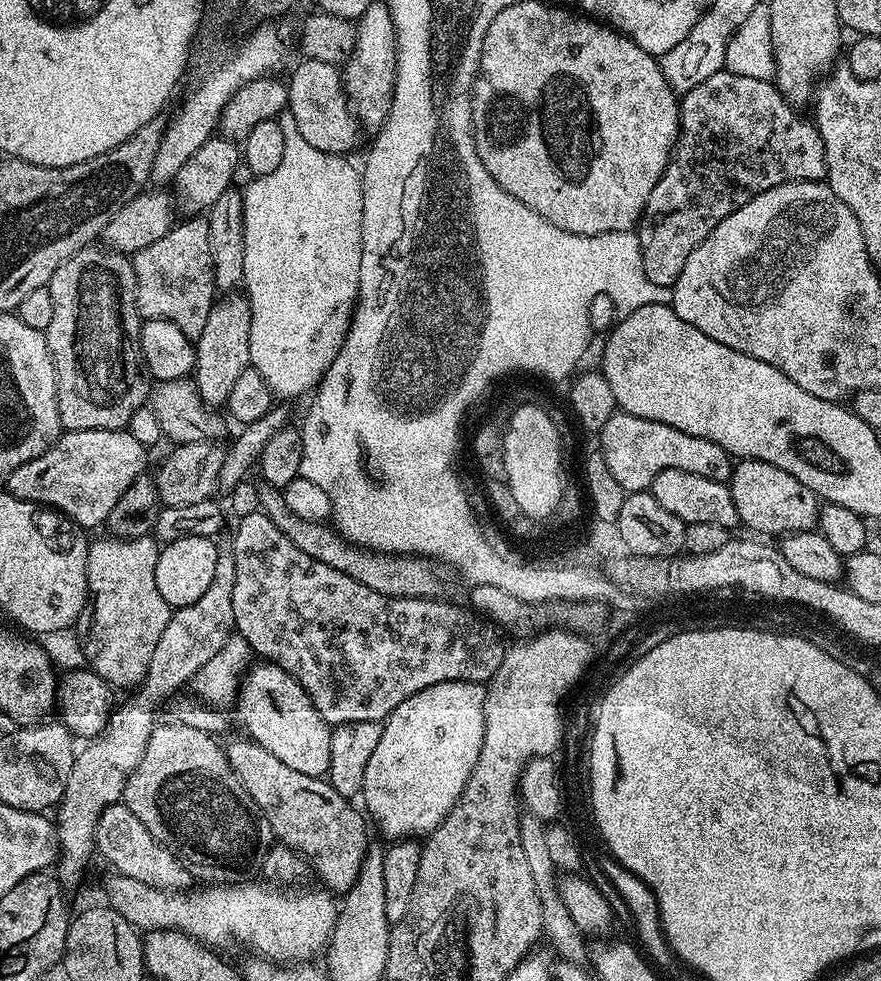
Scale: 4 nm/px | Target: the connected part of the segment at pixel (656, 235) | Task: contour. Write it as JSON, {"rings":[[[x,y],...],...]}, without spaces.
{"rings":[[[727,70],[715,72],[706,82],[694,86],[694,90],[683,93],[680,105],[680,134],[676,141],[676,147],[672,150],[672,158],[668,161],[666,170],[662,178],[658,178],[658,186],[650,190],[650,198],[644,207],[644,214],[640,218],[638,225],[638,235],[640,237],[640,249],[642,250],[642,275],[650,278],[650,282],[656,283],[657,286],[666,286],[671,288],[675,284],[678,274],[682,274],[682,266],[686,266],[686,258],[694,254],[694,250],[722,222],[722,218],[730,215],[738,206],[746,206],[750,198],[770,190],[774,186],[782,186],[790,182],[799,180],[823,181],[826,176],[826,162],[824,161],[824,143],[820,137],[820,130],[815,123],[803,120],[799,116],[797,109],[784,99],[784,95],[776,88],[772,80],[759,80],[758,78],[742,78],[742,74],[734,74]]]}

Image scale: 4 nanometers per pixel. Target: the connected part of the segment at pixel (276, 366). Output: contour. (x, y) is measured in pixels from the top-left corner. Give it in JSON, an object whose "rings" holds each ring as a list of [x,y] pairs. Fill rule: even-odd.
{"rings":[[[295,130],[286,135],[282,166],[265,176],[249,179],[244,198],[244,278],[243,287],[252,303],[250,322],[250,364],[266,378],[273,397],[311,393],[330,370],[338,350],[342,350],[352,314],[360,294],[362,262],[361,173],[343,155],[319,152]]]}

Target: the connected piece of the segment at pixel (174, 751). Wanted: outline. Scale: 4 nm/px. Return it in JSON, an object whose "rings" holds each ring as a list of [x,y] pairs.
{"rings":[[[188,722],[188,724],[157,723],[152,729],[148,745],[142,754],[142,762],[138,762],[138,766],[128,776],[128,781],[124,786],[122,803],[132,811],[134,818],[138,818],[138,822],[142,822],[142,826],[146,826],[146,830],[150,830],[150,834],[154,834],[156,841],[163,844],[165,848],[170,849],[182,861],[186,866],[186,870],[190,870],[193,881],[199,882],[199,880],[204,880],[200,882],[208,886],[246,884],[255,881],[261,875],[266,854],[274,847],[272,827],[268,819],[264,817],[264,811],[254,802],[254,798],[250,798],[250,794],[246,794],[246,786],[242,786],[238,774],[230,766],[227,751],[222,747],[222,744],[220,748],[220,744],[216,740],[219,739],[213,733],[198,730],[195,723],[192,722]]]}

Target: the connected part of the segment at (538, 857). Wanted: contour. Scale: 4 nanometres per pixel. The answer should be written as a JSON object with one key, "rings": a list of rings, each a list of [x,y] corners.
{"rings":[[[524,814],[520,817],[520,837],[522,838],[522,854],[526,854],[526,862],[530,866],[530,878],[534,878],[534,886],[538,890],[538,902],[542,910],[542,936],[552,943],[551,951],[562,960],[580,962],[584,956],[586,937],[578,930],[574,918],[570,918],[570,910],[566,910],[566,902],[562,902],[562,894],[558,883],[558,869],[550,862],[550,849],[546,847],[548,828],[536,816]]]}

